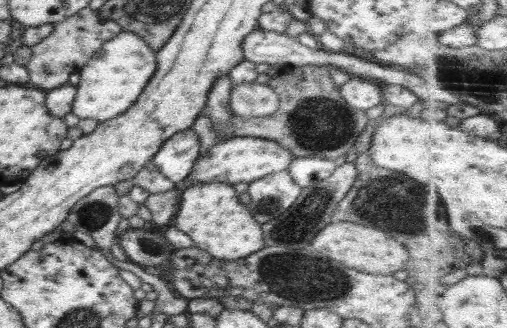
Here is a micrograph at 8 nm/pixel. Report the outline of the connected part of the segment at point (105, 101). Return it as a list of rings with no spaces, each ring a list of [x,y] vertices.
[[[121,30],[106,41],[79,71],[80,81],[76,86],[76,98],[71,112],[80,120],[94,118],[99,123],[122,115],[136,103],[155,72],[156,52],[136,33]]]

